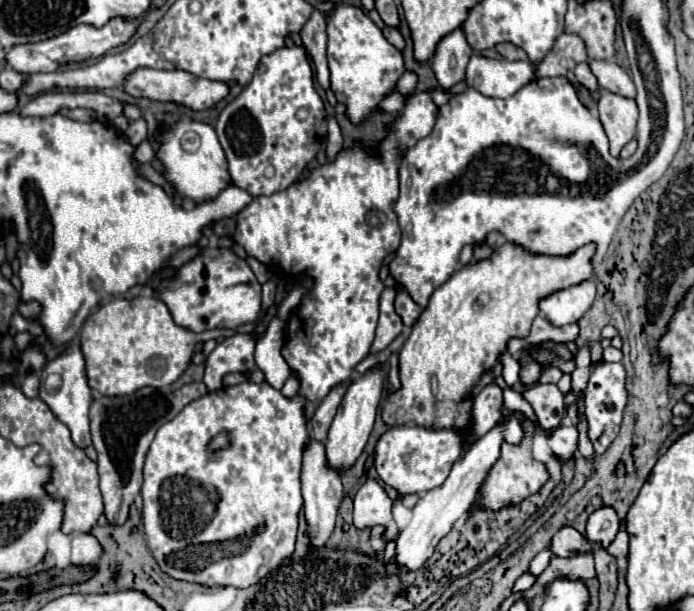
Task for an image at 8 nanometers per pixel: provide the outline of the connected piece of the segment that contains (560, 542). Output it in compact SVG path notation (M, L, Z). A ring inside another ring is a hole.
M561 527L551 539L551 553L557 557L571 557L577 553L591 553L591 543L573 527Z

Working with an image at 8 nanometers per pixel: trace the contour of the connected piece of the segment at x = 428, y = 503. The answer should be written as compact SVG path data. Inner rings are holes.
M513 413L509 423L499 423L493 431L483 435L461 459L453 465L449 477L439 489L427 491L421 495L419 503L413 507L413 519L411 523L401 531L399 539L395 541L395 563L397 567L405 567L407 571L421 569L427 559L433 555L437 543L451 531L451 527L465 517L465 511L469 509L469 503L473 503L473 495L477 495L477 487L481 487L481 479L485 479L485 471L497 461L497 455L501 453L501 443L519 443L521 441L521 413Z

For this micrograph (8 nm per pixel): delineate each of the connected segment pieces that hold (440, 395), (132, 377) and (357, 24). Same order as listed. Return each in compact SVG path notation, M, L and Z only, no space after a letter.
M505 241L497 245L487 259L479 259L471 265L457 269L441 287L437 287L429 299L429 305L419 315L399 355L401 389L387 397L383 407L383 421L391 427L417 423L427 429L441 427L469 427L469 403L467 391L479 381L481 373L497 365L499 353L507 351L511 337L527 337L533 319L539 315L539 301L555 291L579 285L593 277L595 243L587 243L575 249L571 255L535 255L521 245Z
M157 297L113 299L101 305L81 327L79 345L85 357L85 375L91 389L105 397L131 395L143 387L163 387L179 379L189 367L191 355L207 339L217 339L217 331L193 333L179 327L167 305Z
M337 7L327 21L327 37L331 91L335 93L337 101L347 105L347 117L357 123L365 119L379 105L379 101L393 91L397 79L405 73L403 57L359 7Z

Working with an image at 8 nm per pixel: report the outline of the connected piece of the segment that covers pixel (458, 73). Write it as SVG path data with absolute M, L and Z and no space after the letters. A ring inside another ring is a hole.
M461 29L453 31L453 35L447 35L441 39L437 47L437 55L433 59L433 73L437 77L439 87L449 89L465 79L465 67L471 57L471 47L465 39L465 33Z

